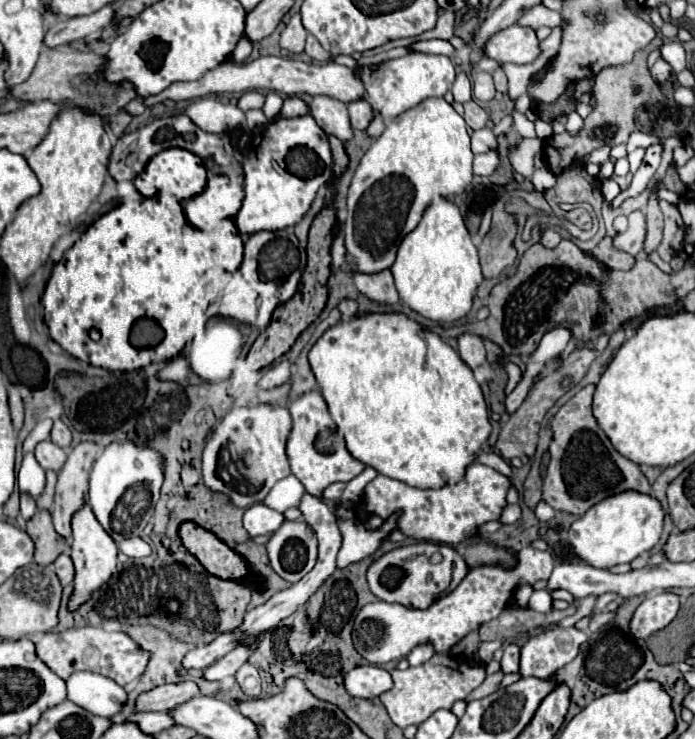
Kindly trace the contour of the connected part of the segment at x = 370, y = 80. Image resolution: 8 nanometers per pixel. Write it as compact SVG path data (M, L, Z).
M413 51L405 57L391 59L391 61L385 61L381 65L361 67L359 77L367 89L365 99L377 111L377 117L371 121L367 133L377 139L385 129L385 119L401 115L403 111L419 105L423 99L443 97L455 81L455 67L453 67L451 59L445 55L429 55L429 53L415 53Z

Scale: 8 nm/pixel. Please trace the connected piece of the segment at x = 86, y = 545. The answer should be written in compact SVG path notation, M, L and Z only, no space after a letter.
M85 505L81 507L73 521L73 545L71 545L71 559L75 563L75 581L73 581L73 593L69 597L69 611L79 609L87 599L91 599L91 595L95 591L99 591L99 587L103 587L103 583L107 583L107 579L111 579L111 575L115 573L115 565L117 565L117 545L115 541L107 535L107 531L99 525L99 521L95 519L93 511Z

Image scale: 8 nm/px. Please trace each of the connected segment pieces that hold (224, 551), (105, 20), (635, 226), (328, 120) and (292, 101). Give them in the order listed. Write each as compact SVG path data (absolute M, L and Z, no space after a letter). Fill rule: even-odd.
M183 523L179 529L183 545L201 561L201 565L221 579L243 579L249 575L249 565L241 555L229 549L213 533L195 523Z
M109 5L91 15L63 17L53 27L49 27L49 31L45 33L45 45L53 49L65 43L85 41L89 37L95 37L103 27L107 27L111 19L113 19L113 9Z
M641 211L629 213L629 227L625 233L615 235L615 247L631 255L639 255L645 239L645 217Z
M323 95L313 97L311 115L315 117L319 127L327 135L335 135L343 143L353 139L353 127L351 127L345 103L337 101L337 99L331 99L331 97L323 97Z
M287 97L281 111L279 111L279 117L301 117L301 115L307 115L309 113L309 105L299 99L299 97Z

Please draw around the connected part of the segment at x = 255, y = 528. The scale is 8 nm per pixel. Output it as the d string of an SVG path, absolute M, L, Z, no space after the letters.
M265 503L251 505L249 509L245 509L245 515L243 515L243 527L249 531L251 537L275 533L283 521L285 517L279 511L267 507Z

